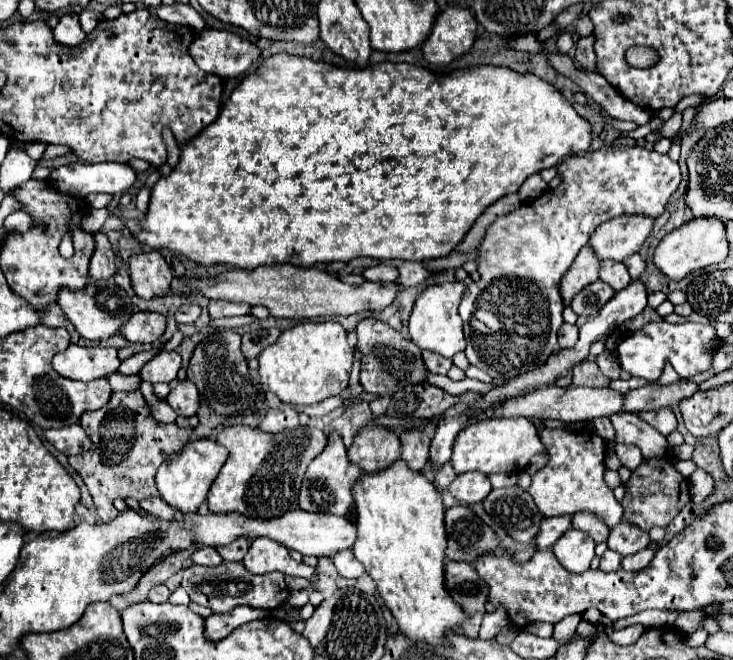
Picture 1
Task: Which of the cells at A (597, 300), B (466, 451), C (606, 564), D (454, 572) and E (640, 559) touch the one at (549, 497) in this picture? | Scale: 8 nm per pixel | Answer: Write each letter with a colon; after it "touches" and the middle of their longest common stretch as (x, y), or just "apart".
A: apart
B: touches (542, 441)
C: apart
D: apart
E: apart

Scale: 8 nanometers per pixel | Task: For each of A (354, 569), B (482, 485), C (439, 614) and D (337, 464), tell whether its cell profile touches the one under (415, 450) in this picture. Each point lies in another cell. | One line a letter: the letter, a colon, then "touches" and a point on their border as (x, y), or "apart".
A: apart
B: apart
C: touches (409, 467)
D: apart

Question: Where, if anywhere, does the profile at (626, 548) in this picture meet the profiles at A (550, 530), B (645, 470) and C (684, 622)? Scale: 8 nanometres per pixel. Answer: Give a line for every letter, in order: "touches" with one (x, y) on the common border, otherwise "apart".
A: apart
B: touches (635, 526)
C: apart

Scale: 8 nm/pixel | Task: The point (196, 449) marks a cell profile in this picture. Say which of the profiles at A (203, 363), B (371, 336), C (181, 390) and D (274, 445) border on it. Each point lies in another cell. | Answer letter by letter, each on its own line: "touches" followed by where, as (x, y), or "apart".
A: touches (202, 438)
B: apart
C: apart
D: touches (222, 464)

